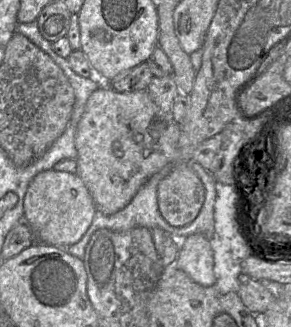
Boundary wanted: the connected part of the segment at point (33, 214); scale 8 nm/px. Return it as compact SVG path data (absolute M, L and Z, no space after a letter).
M49 169L38 173L30 182L24 198L24 212L24 219L34 232L35 242L67 248L84 236L97 209L76 172Z

